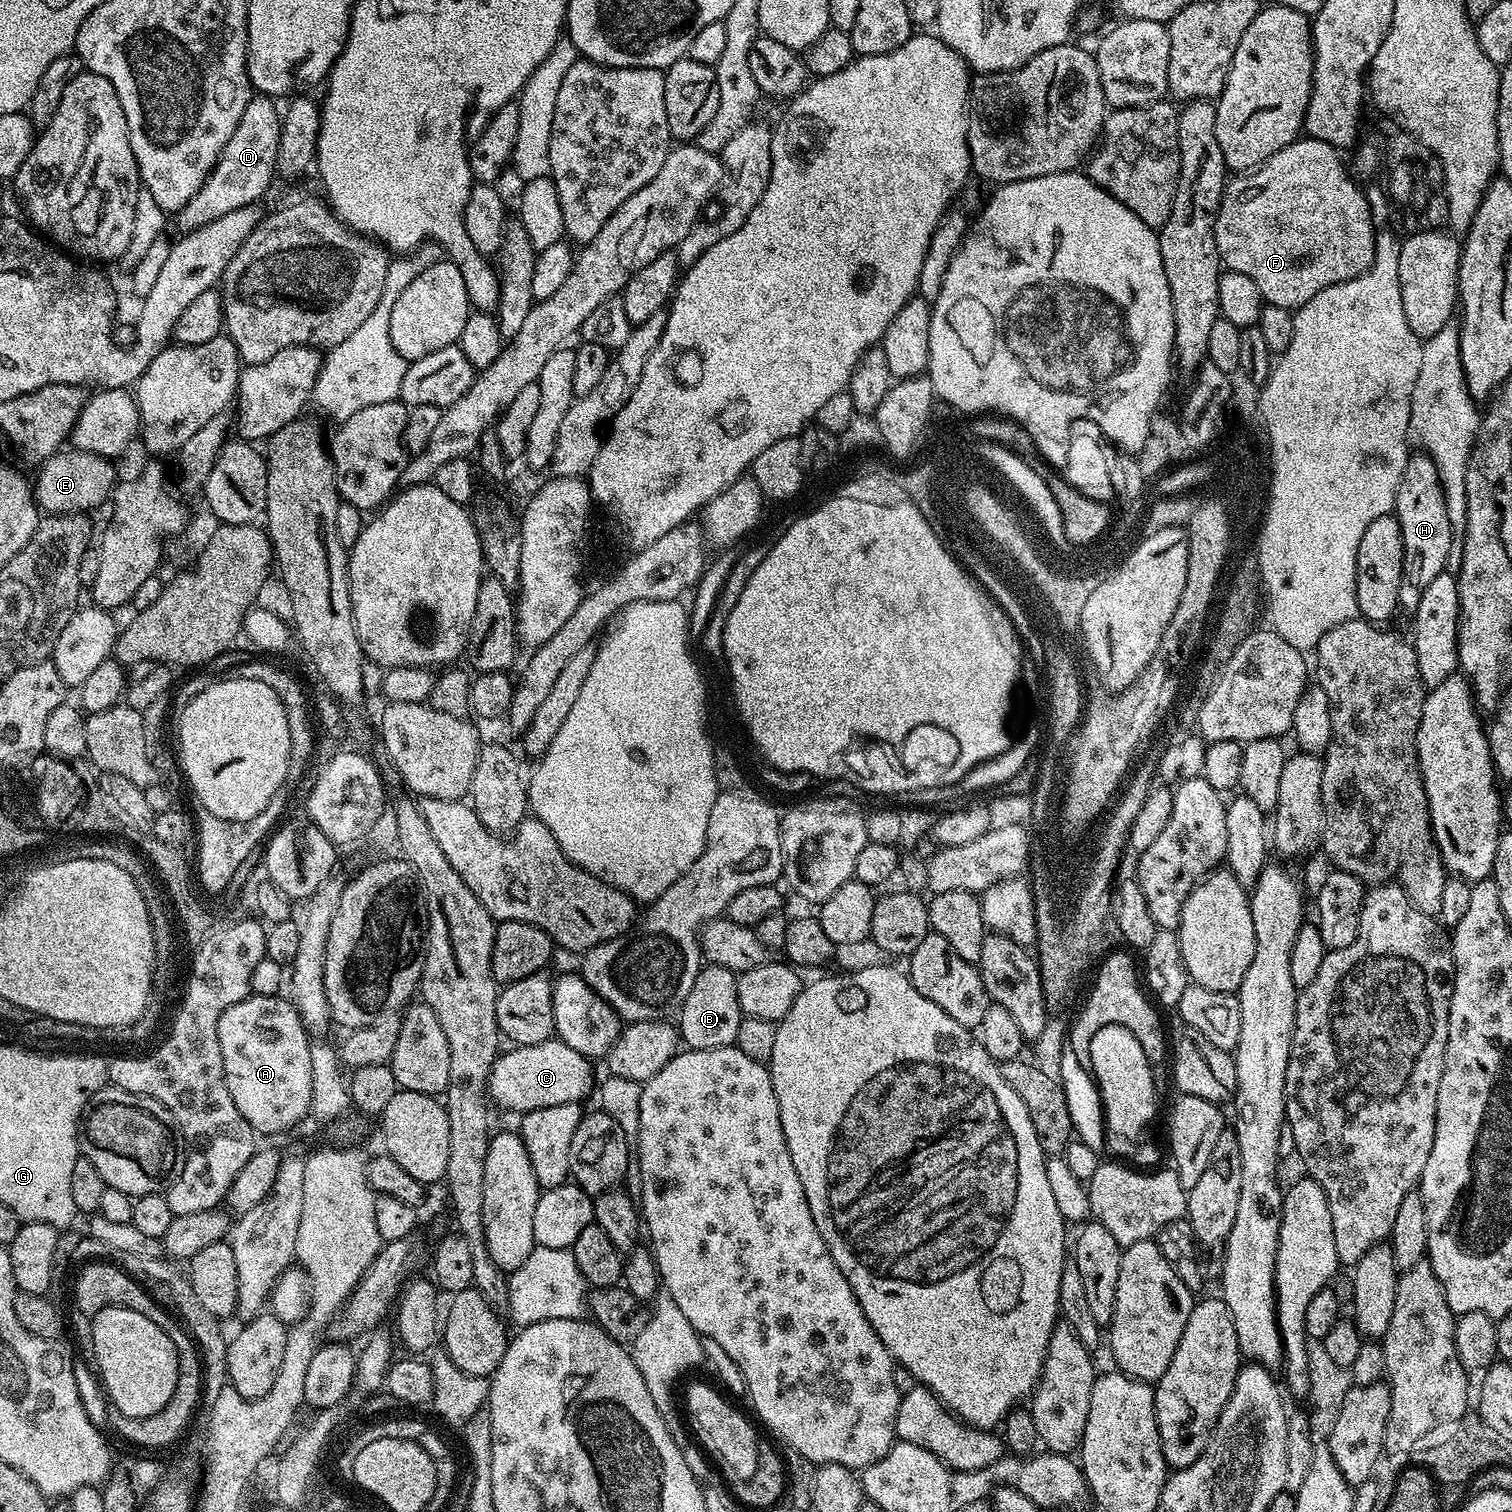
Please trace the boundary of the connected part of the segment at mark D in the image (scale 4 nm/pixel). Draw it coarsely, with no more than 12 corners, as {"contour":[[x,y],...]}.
{"contour":[[253,94],[181,233],[255,205],[276,176],[282,115]]}

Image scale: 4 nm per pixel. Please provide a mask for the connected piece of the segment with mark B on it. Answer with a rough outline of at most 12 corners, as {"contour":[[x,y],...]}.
{"contour":[[705,963],[678,1013],[689,1049],[735,1045],[736,978]]}

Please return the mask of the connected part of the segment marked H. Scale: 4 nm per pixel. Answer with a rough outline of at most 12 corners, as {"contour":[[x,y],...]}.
{"contour":[[1427,454],[1409,455],[1394,515],[1400,608],[1449,567],[1454,537]]}

